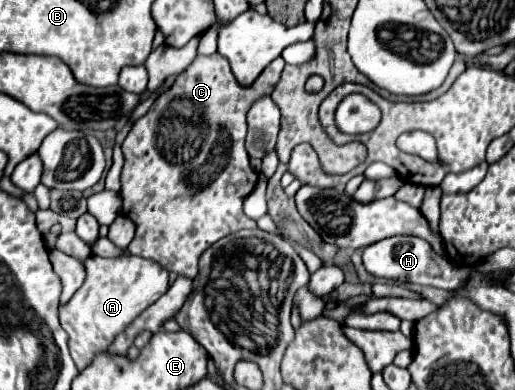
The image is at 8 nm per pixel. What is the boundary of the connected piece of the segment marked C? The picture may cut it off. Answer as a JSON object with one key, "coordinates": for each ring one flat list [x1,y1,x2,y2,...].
{"coordinates":[[217,52,211,56,197,56,193,64,177,76,175,84,153,102,149,112,133,124,121,146,125,154,125,166,121,172,123,214,137,226,135,238,127,246,131,254,151,258,169,272,195,278,197,260,207,246,237,230,257,228,255,220,247,218,243,212,243,200,257,184,257,172,249,166,245,150,245,114,259,96,271,94,283,66,285,60,281,56,275,58,249,88,241,88,227,58]]}

